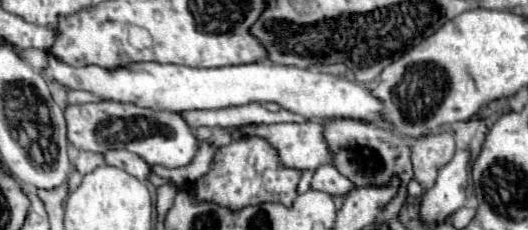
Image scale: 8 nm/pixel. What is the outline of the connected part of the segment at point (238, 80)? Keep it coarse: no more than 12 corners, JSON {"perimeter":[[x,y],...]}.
{"perimeter":[[271,61],[71,67],[47,81],[139,107],[273,101],[305,119],[381,121],[369,87]]}

